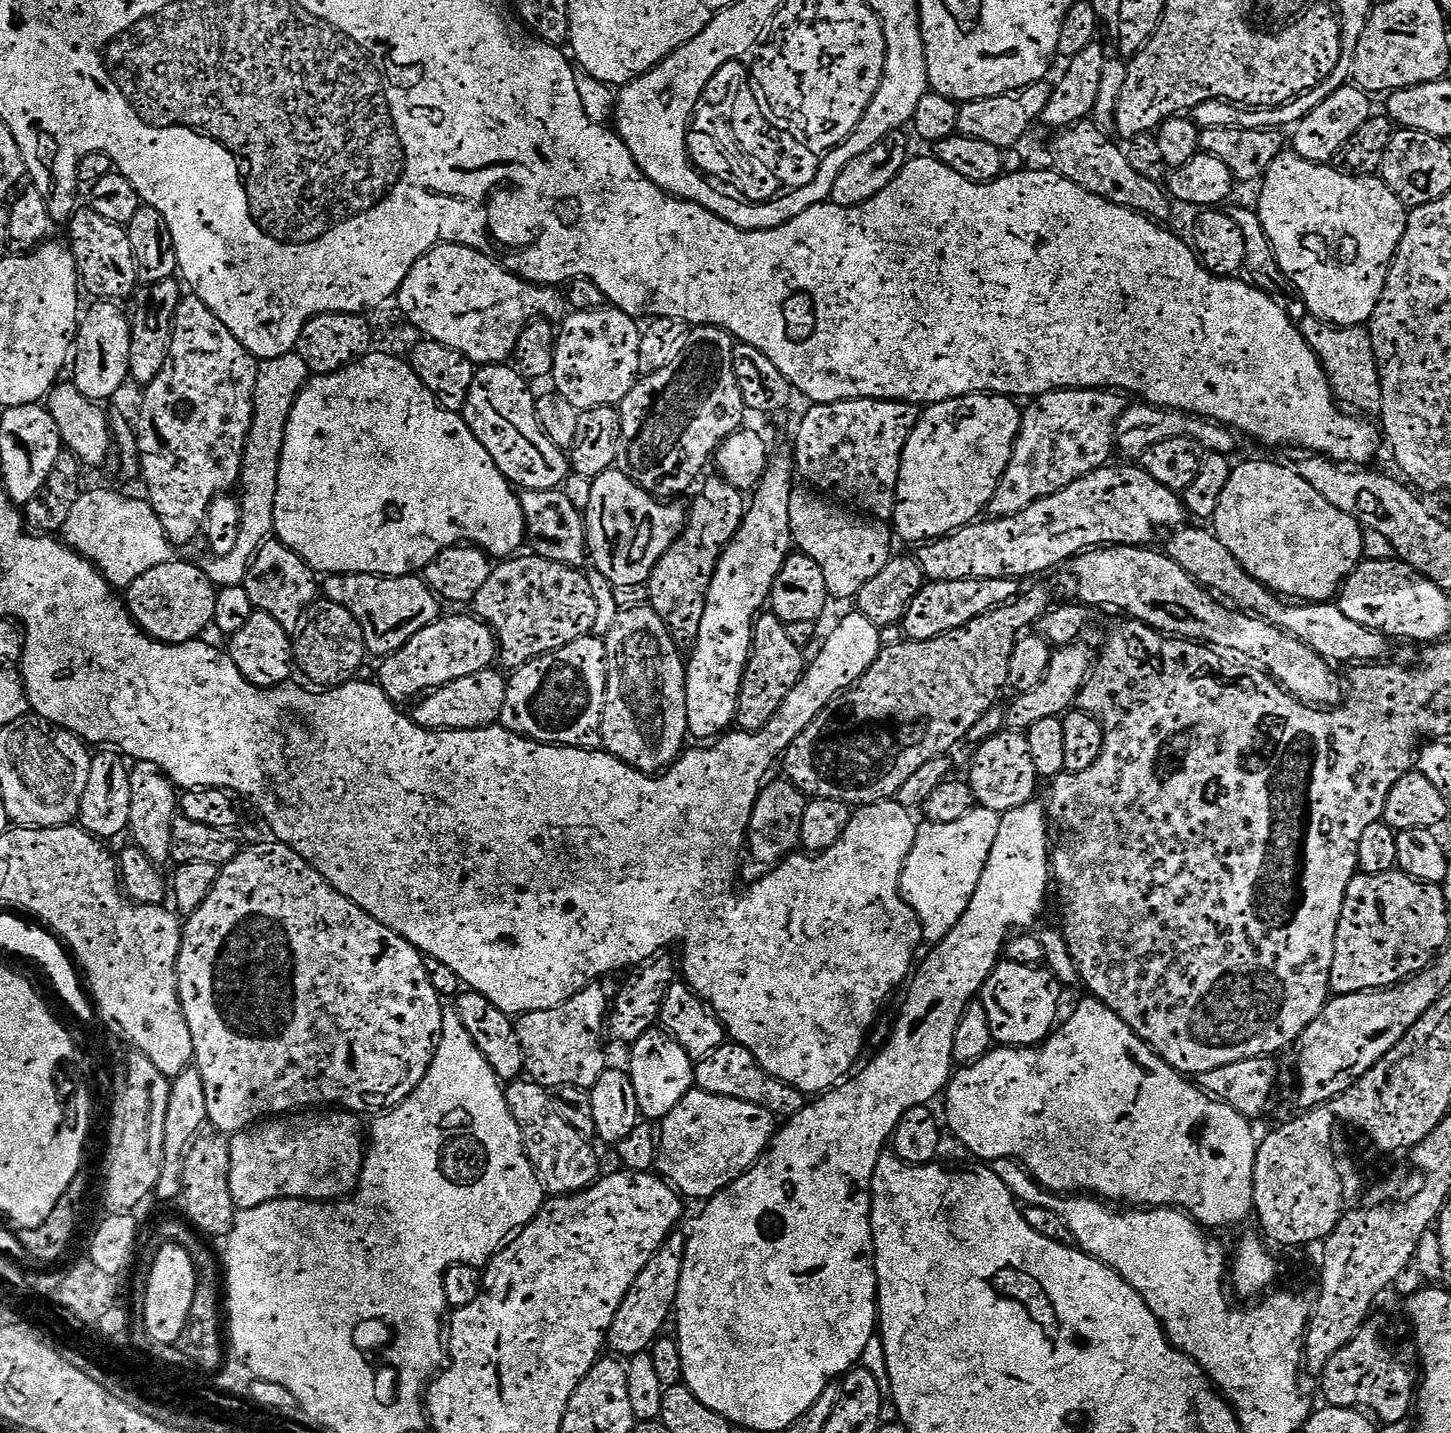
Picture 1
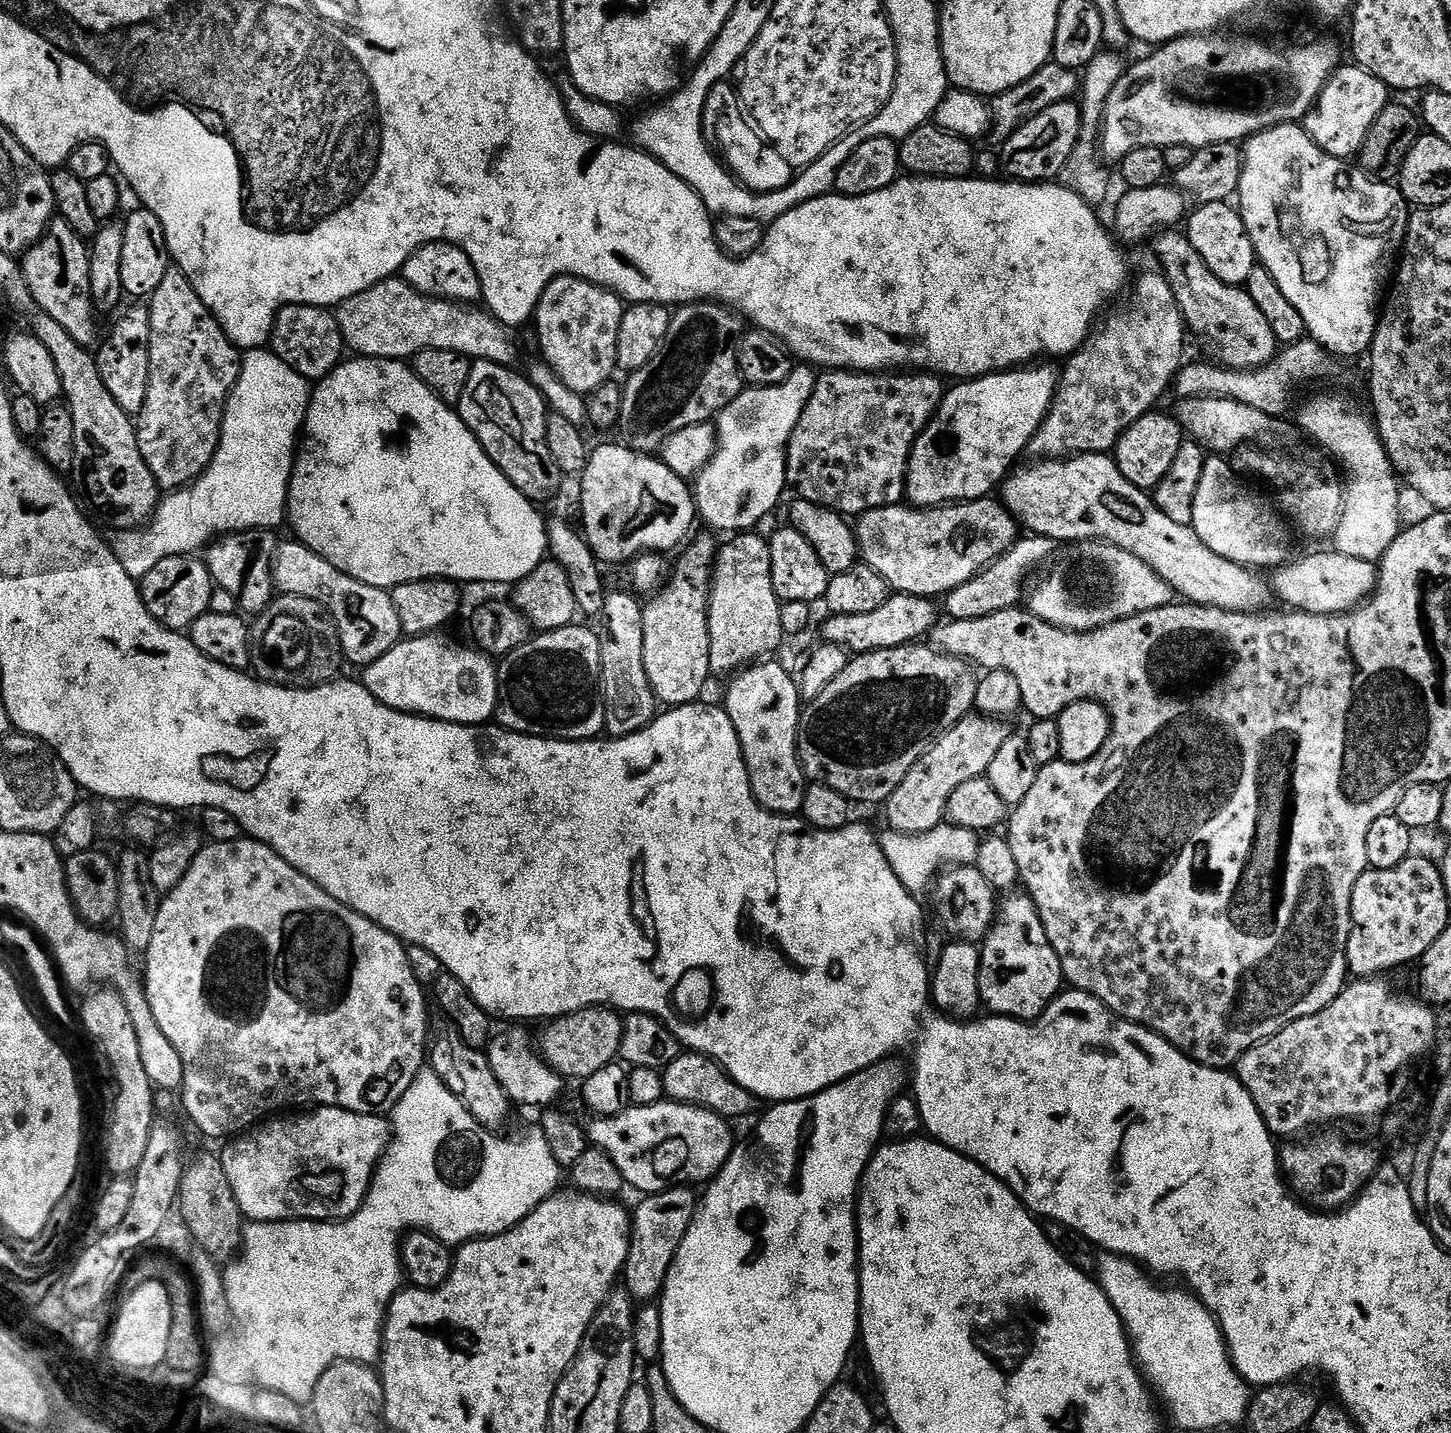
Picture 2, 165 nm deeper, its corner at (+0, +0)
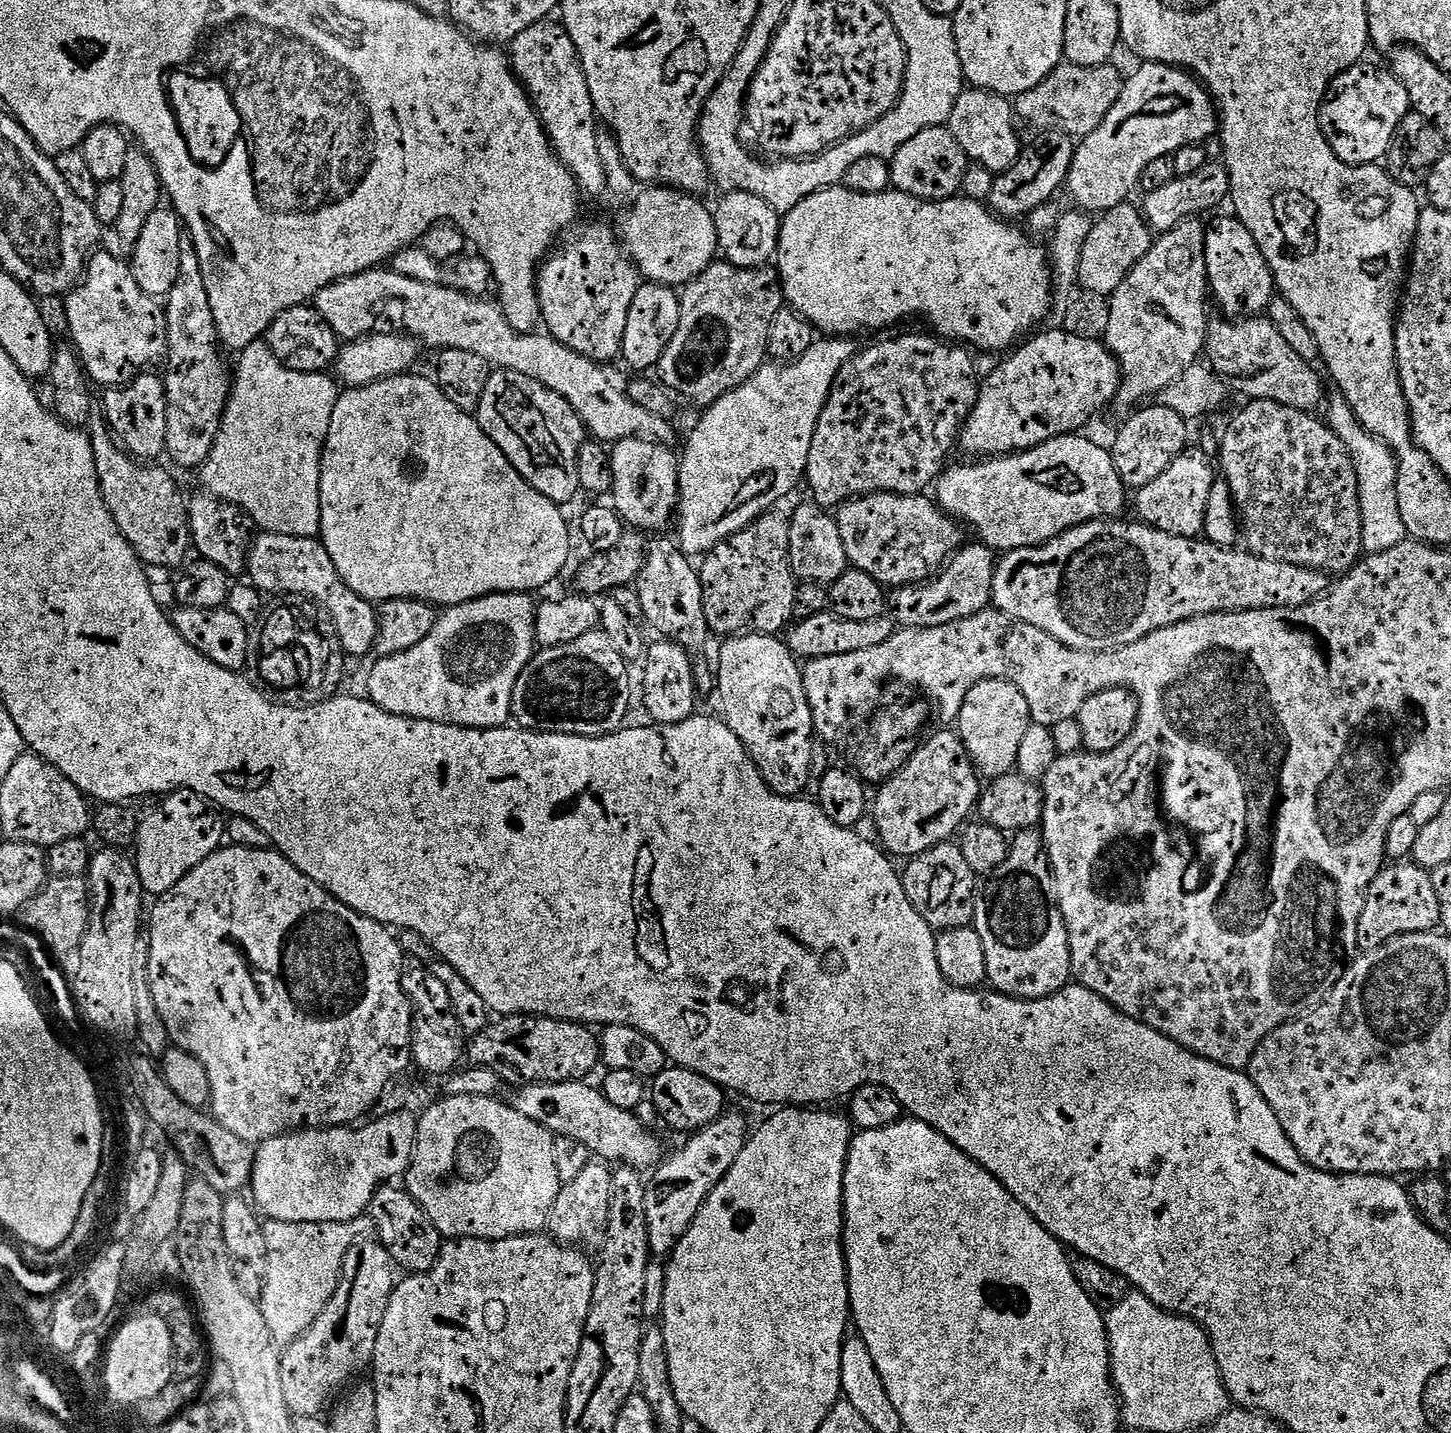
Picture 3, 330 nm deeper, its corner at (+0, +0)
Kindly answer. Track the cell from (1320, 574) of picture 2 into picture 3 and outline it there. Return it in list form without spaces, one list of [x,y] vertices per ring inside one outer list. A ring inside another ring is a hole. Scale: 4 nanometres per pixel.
[[[1109,518],[1107,520],[1091,520],[1088,524],[1079,524],[1076,528],[1066,530],[1062,535],[1053,540],[1038,545],[1036,548],[1019,548],[1013,552],[1005,552],[999,557],[992,574],[992,604],[999,611],[1005,612],[1015,620],[1030,622],[1038,626],[1038,630],[1046,630],[1058,642],[1070,646],[1074,650],[1086,650],[1087,652],[1113,652],[1116,648],[1125,648],[1150,634],[1154,630],[1162,630],[1166,626],[1174,626],[1183,620],[1193,620],[1206,614],[1215,612],[1245,612],[1246,610],[1258,610],[1259,608],[1297,608],[1306,606],[1312,600],[1318,600],[1329,591],[1329,573],[1319,572],[1313,568],[1294,566],[1290,562],[1274,562],[1270,558],[1253,556],[1247,550],[1235,552],[1232,546],[1221,546],[1209,542],[1204,538],[1182,538],[1174,534],[1166,534],[1157,528],[1143,522],[1127,524],[1124,518]]]

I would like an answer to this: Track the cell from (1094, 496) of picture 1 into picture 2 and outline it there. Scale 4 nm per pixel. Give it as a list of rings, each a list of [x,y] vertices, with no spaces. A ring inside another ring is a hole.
[[[996,498],[969,500],[958,504],[946,504],[938,508],[915,506],[875,508],[865,512],[854,524],[858,552],[863,563],[878,574],[882,574],[882,578],[893,593],[929,598],[940,598],[953,592],[958,586],[980,575],[997,558],[1005,556],[1018,539],[1016,528],[1018,529],[1017,517],[1013,516]]]

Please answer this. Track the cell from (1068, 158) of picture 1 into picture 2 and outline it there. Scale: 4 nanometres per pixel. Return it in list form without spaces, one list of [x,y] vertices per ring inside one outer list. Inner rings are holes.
[[[1180,230],[1165,231],[1164,240],[1153,239],[1151,244],[1160,259],[1162,274],[1167,277],[1172,293],[1176,296],[1180,313],[1184,315],[1185,325],[1200,336],[1209,336],[1216,343],[1221,358],[1225,360],[1223,363],[1229,369],[1259,370],[1265,364],[1272,363],[1278,355],[1278,341],[1262,310],[1254,306],[1254,298],[1250,298],[1243,287],[1223,284],[1212,273],[1210,266],[1202,262],[1202,254],[1194,250],[1187,235],[1183,231],[1176,231]]]

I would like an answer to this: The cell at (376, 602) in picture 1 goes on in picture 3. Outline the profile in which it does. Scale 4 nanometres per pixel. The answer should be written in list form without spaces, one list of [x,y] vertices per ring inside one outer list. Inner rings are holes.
[[[261,531],[253,539],[248,549],[248,567],[246,569],[247,579],[253,588],[259,589],[261,593],[289,592],[292,598],[307,598],[315,602],[332,619],[331,627],[336,631],[336,637],[341,648],[352,658],[364,658],[367,652],[371,653],[376,647],[378,630],[380,629],[380,618],[378,608],[373,601],[362,598],[346,586],[346,582],[338,574],[326,546],[311,536],[287,536],[277,532]]]

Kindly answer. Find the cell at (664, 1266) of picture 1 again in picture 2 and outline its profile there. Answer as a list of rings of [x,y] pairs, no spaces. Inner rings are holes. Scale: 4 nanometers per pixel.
[[[691,1187],[672,1188],[669,1192],[658,1192],[643,1197],[632,1216],[632,1245],[628,1251],[628,1261],[624,1264],[622,1280],[628,1283],[626,1292],[633,1301],[652,1302],[664,1291],[664,1279],[672,1269],[678,1246],[686,1238],[690,1222],[696,1218],[698,1196]]]

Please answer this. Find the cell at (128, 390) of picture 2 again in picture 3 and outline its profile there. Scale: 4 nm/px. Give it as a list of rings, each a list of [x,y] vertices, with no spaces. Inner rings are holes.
[[[141,374],[135,380],[123,385],[119,390],[112,390],[104,400],[102,415],[115,439],[119,441],[129,456],[135,456],[141,462],[156,462],[159,456],[165,455],[166,446],[166,390],[164,381],[159,375]]]

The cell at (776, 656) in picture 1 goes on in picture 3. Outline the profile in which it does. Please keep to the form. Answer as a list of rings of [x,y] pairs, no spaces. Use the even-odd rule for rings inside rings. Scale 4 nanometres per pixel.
[[[772,510],[750,526],[723,540],[717,548],[703,557],[704,568],[699,569],[700,585],[704,587],[704,613],[709,629],[720,638],[731,638],[741,634],[780,634],[793,623],[792,612],[797,611],[796,594],[798,581],[792,573],[790,546],[790,520]]]

